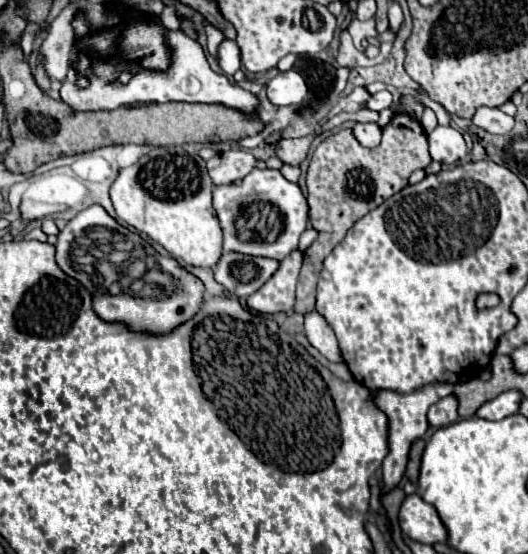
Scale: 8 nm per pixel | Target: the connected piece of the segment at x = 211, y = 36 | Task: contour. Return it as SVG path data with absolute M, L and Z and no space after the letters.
M206 26L206 36L210 56L212 56L214 60L218 60L218 48L220 48L220 44L226 40L226 36L224 36L218 28L214 28L214 26Z

